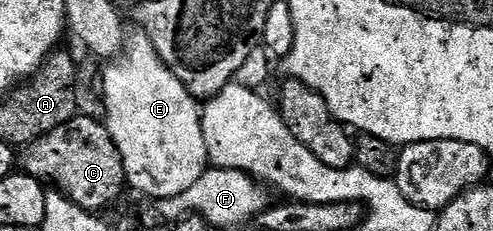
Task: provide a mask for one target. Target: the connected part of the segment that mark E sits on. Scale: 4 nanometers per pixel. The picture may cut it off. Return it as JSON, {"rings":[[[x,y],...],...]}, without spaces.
{"rings":[[[137,34],[129,36],[125,50],[102,75],[102,95],[106,98],[104,122],[123,159],[127,184],[131,188],[134,186],[142,195],[151,195],[154,201],[161,201],[182,195],[184,189],[192,189],[192,185],[200,181],[202,174],[208,170],[208,148],[204,145],[199,100],[190,95],[186,86],[166,68],[148,36]]]}

